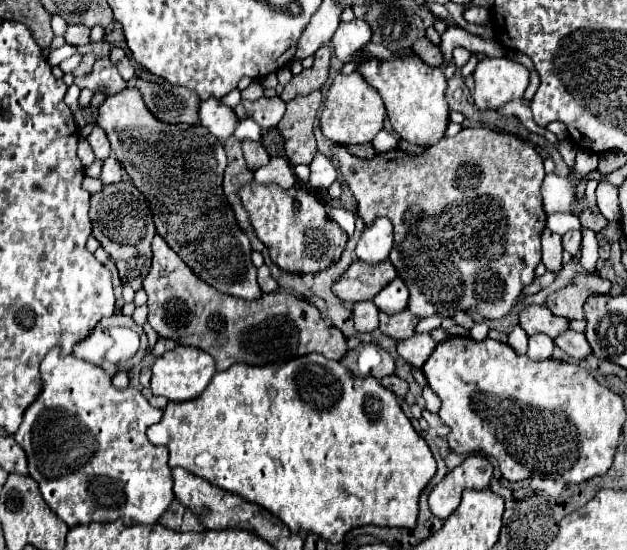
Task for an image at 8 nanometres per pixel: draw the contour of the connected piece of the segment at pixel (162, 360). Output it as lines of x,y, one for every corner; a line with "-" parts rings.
177,345
177,349
163,353
151,367
153,377
151,377
151,391
153,395
163,395
169,401
189,401
195,399
203,393
203,389
209,385
209,381
215,375
215,361
209,353
205,353
203,349
193,349
193,347
181,347

